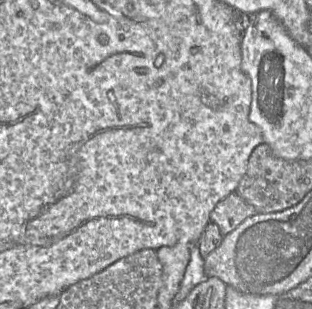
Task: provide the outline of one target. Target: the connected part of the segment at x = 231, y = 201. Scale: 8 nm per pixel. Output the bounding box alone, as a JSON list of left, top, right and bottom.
[210,192,255,236]

